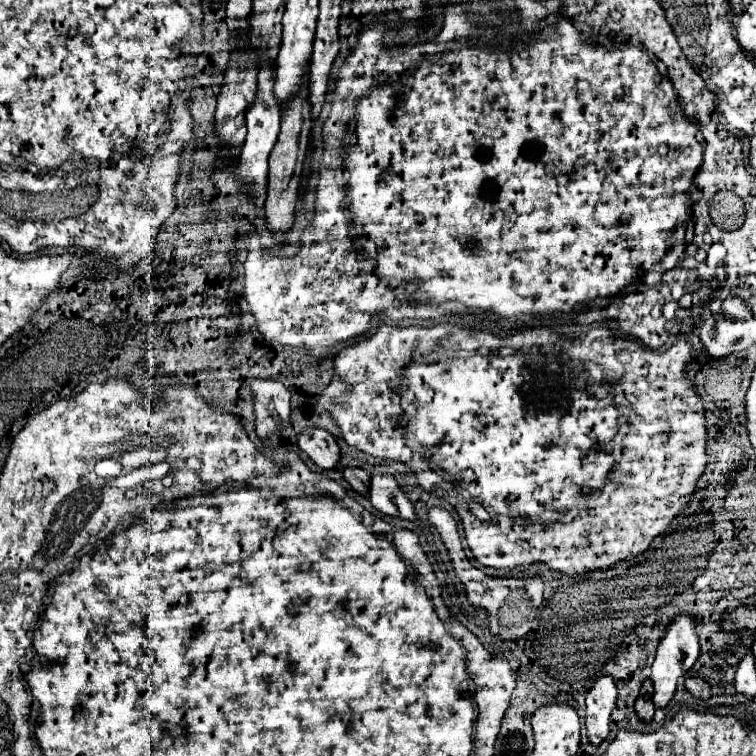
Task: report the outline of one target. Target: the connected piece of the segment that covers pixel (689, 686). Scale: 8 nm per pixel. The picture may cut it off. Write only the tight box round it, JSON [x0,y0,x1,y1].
[685,677,709,697]

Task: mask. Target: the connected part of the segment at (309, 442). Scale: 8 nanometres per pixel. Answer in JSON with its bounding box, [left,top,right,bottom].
[297,427,339,469]

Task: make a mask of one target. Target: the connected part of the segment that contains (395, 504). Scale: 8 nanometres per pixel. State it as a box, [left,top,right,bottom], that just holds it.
[369,475,415,521]

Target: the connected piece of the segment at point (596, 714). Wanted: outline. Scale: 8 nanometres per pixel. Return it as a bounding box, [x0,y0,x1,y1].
[585,677,617,745]

